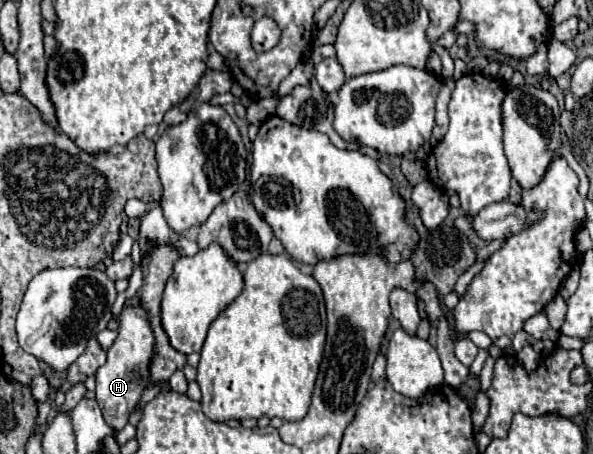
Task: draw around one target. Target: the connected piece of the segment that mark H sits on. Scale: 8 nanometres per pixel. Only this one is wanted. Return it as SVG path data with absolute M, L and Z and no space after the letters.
M136 300L128 302L118 316L118 336L108 348L108 360L96 372L96 402L104 414L104 420L116 432L128 424L130 410L138 404L142 392L150 384L150 362L156 356L156 340L150 326L146 308Z

